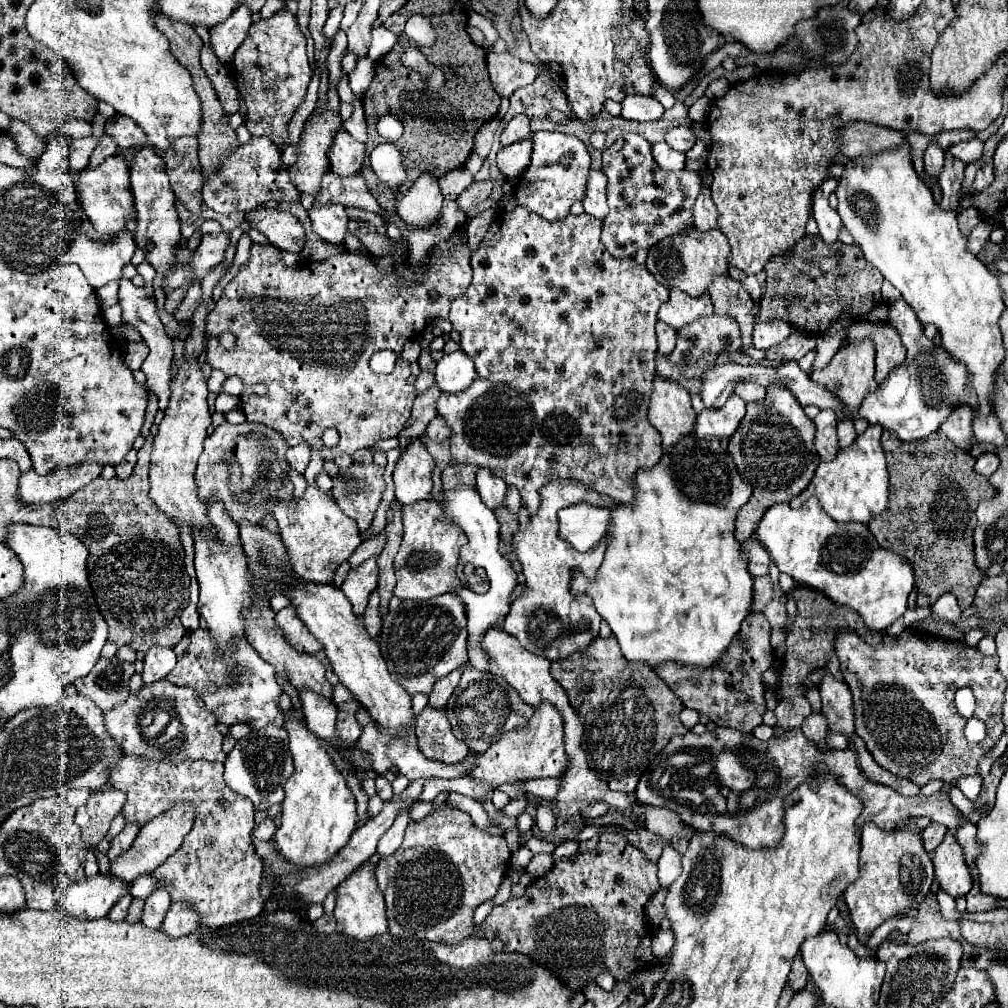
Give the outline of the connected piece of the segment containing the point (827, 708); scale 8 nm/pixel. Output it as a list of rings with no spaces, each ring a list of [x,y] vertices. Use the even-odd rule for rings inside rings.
[[[825,675],[821,685],[821,701],[823,701],[823,715],[827,719],[831,733],[843,733],[845,737],[851,737],[855,733],[853,729],[853,699],[847,683],[837,681],[833,675]]]

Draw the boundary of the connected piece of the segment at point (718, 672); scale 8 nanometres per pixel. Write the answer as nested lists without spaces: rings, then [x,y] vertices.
[[[751,613],[743,625],[739,635],[733,639],[727,653],[723,653],[719,665],[715,669],[705,669],[705,675],[697,667],[687,667],[681,663],[665,663],[655,671],[659,677],[675,691],[675,695],[685,703],[685,707],[695,709],[707,715],[719,727],[733,727],[749,735],[753,727],[761,725],[761,717],[765,713],[765,685],[763,673],[773,663],[773,649],[769,643],[771,625],[763,613]]]

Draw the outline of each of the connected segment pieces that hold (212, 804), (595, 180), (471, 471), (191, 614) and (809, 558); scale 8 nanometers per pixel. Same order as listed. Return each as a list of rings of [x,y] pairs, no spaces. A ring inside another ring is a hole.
[[[125,755],[115,767],[109,771],[109,787],[125,791],[127,801],[121,809],[121,815],[125,821],[139,823],[141,827],[145,825],[145,819],[153,817],[153,799],[161,799],[161,811],[171,809],[175,803],[193,803],[195,805],[195,821],[193,829],[185,835],[185,841],[181,847],[165,861],[161,863],[155,871],[153,877],[157,879],[157,885],[167,889],[171,895],[171,901],[185,901],[189,903],[201,919],[203,927],[225,927],[233,925],[245,919],[253,919],[261,913],[263,909],[263,899],[259,895],[259,885],[261,885],[261,875],[263,875],[263,861],[255,853],[251,831],[255,827],[253,823],[253,805],[249,799],[233,793],[227,783],[223,781],[223,763],[211,763],[211,761],[185,761],[179,765],[171,763],[157,763],[149,765],[133,755]]]
[[[591,171],[587,193],[583,197],[585,213],[589,213],[597,219],[605,219],[605,215],[609,213],[609,207],[607,207],[607,201],[605,201],[605,189],[607,189],[605,175],[601,171]]]
[[[449,463],[443,469],[443,489],[449,491],[457,483],[465,483],[469,487],[475,487],[475,473],[477,473],[475,465],[453,465],[453,463]]]
[[[191,577],[191,601],[189,601],[189,607],[183,611],[181,615],[181,623],[187,627],[187,631],[195,631],[199,629],[199,611],[197,611],[197,579]]]
[[[815,497],[807,499],[801,509],[791,509],[787,503],[773,505],[761,519],[755,539],[769,551],[771,559],[779,567],[781,573],[791,575],[797,583],[813,587],[825,593],[839,605],[851,607],[861,615],[865,625],[873,631],[885,631],[897,617],[901,617],[907,609],[907,597],[913,589],[913,569],[909,561],[901,555],[879,547],[867,525],[861,523],[835,523],[825,515],[823,507]]]

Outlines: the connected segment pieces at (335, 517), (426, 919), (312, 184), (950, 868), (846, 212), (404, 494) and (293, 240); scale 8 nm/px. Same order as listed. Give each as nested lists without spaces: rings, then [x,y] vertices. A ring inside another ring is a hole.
[[[309,485],[301,501],[271,503],[271,513],[279,523],[279,535],[287,547],[289,563],[293,571],[305,581],[333,583],[333,575],[341,563],[345,563],[353,551],[361,545],[361,533],[357,523],[349,519],[333,499],[321,493],[315,485]]]
[[[451,805],[437,807],[427,817],[411,821],[401,847],[393,855],[381,857],[375,867],[375,879],[387,903],[389,933],[393,937],[417,937],[449,945],[471,937],[475,933],[473,913],[483,901],[495,897],[503,875],[509,869],[509,857],[511,853],[505,837],[495,837],[477,829],[469,813]]]
[[[329,87],[329,107],[327,111],[323,111],[321,115],[315,115],[315,117],[309,117],[305,127],[303,127],[303,135],[301,135],[301,149],[299,149],[299,157],[297,157],[297,163],[289,167],[289,173],[291,173],[291,179],[295,183],[295,187],[301,191],[301,193],[309,193],[313,197],[317,197],[319,189],[321,189],[321,177],[331,169],[329,167],[329,157],[327,157],[327,151],[329,147],[333,145],[333,135],[335,131],[341,129],[343,125],[343,119],[339,115],[339,95],[333,87]]]
[[[947,833],[943,843],[933,851],[933,865],[935,877],[951,897],[963,897],[973,887],[969,867],[965,865],[961,845],[957,845],[953,833]]]
[[[907,143],[895,151],[883,151],[875,157],[857,157],[855,163],[847,163],[835,193],[839,197],[837,211],[843,219],[843,225],[861,247],[865,259],[901,291],[903,301],[915,311],[921,325],[937,327],[945,351],[949,351],[955,361],[967,367],[967,389],[975,391],[977,395],[977,413],[987,417],[993,403],[995,375],[1005,357],[1001,331],[997,325],[1001,313],[1005,311],[1005,299],[997,277],[989,273],[989,269],[973,253],[969,253],[967,237],[963,237],[957,227],[957,213],[943,211],[933,201],[931,191],[913,171]]]
[[[415,439],[405,449],[401,449],[401,457],[393,471],[393,483],[395,483],[395,497],[403,505],[411,505],[421,499],[431,497],[433,489],[433,457],[421,443],[421,439]]]
[[[257,207],[247,213],[247,221],[265,233],[277,249],[291,251],[291,253],[301,253],[307,237],[305,229],[299,223],[295,215],[289,211],[277,211],[277,209],[267,209],[267,207]]]

